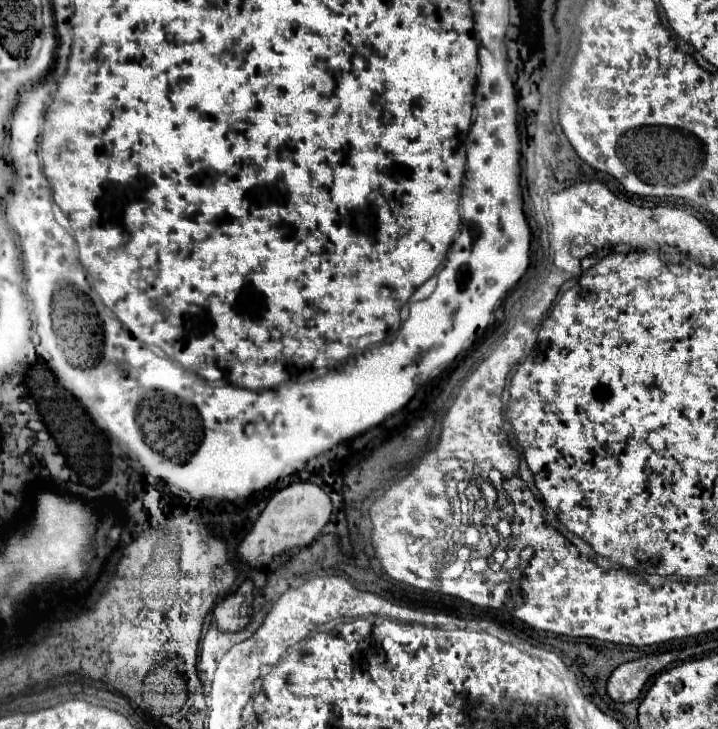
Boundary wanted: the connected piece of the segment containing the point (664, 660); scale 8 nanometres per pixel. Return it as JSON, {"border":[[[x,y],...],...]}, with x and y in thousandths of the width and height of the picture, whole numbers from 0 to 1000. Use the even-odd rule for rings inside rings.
{"border":[[[905,897],[891,905],[864,911],[847,930],[844,949],[855,963],[880,963],[897,938],[936,908],[933,897]]]}

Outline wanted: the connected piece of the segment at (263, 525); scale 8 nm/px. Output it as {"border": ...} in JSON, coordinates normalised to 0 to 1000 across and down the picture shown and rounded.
{"border":[[[440,664],[398,667],[376,683],[368,702],[357,713],[351,730],[331,749],[331,763],[343,774],[362,779],[365,774],[373,774],[384,760],[390,760],[396,754],[429,749],[440,738],[440,733],[454,722],[460,702],[462,702],[462,689],[454,680],[454,675],[448,669],[443,669]]]}

